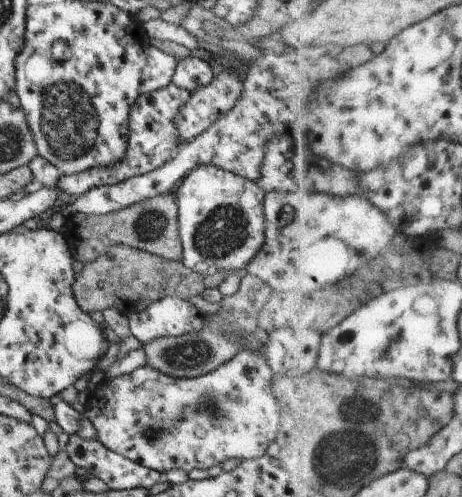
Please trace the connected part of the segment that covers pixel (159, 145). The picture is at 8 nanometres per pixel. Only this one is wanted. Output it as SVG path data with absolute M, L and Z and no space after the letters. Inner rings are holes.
M172 81L166 87L142 94L136 100L135 105L131 107L128 149L124 159L115 164L114 169L92 169L86 170L82 174L62 175L59 179L59 188L70 195L82 195L92 188L120 183L147 174L174 159L183 146L175 118L179 114L180 108L188 103L191 95L192 93L187 89L178 87Z

